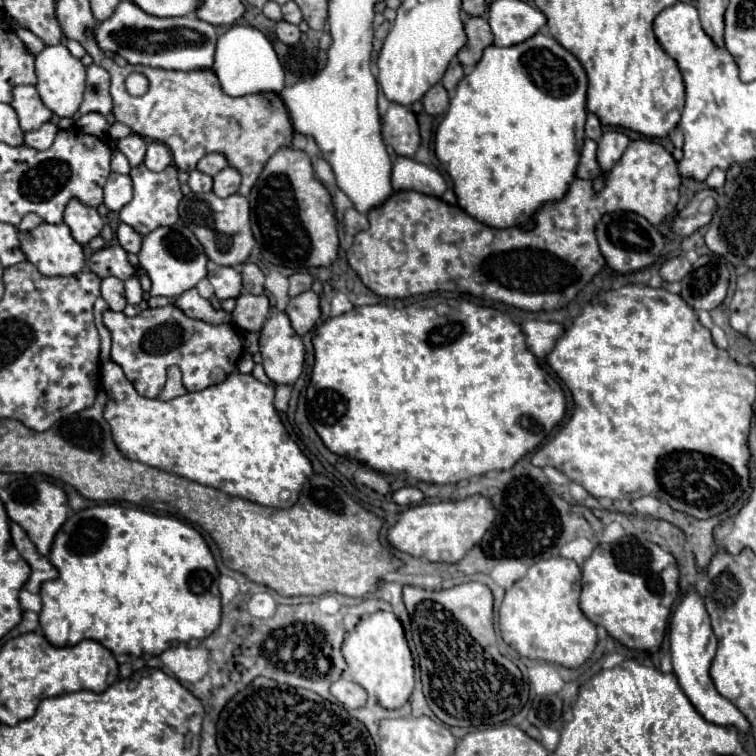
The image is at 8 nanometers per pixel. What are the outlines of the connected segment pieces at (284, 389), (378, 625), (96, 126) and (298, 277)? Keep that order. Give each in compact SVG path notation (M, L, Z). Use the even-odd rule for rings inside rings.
M278 385L275 390L274 406L276 411L288 409L293 387L291 385Z
M376 611L368 617L362 617L358 625L346 633L342 655L348 663L352 679L362 685L368 695L374 695L382 707L398 709L410 699L414 687L414 661L402 623L394 613Z
M88 113L88 115L82 115L78 119L78 127L84 131L84 133L90 133L90 135L96 135L100 139L106 139L108 137L108 121L104 115L100 113Z
M294 273L294 275L288 279L288 283L290 283L288 295L290 295L290 297L296 297L296 295L308 291L308 289L312 287L312 281L314 281L314 279L312 279L312 275L308 275L308 273Z

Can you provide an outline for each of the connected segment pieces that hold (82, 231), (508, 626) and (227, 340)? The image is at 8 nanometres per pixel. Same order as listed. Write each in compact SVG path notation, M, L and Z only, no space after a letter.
M72 199L64 211L64 223L70 227L72 237L84 245L88 243L92 237L100 235L102 227L104 227L104 219L98 215L98 211L94 207L82 205L80 201Z
M552 557L534 563L528 573L518 579L508 591L500 605L500 635L520 655L530 659L542 659L562 667L580 667L586 663L596 647L596 625L580 611L580 567L572 559Z
M172 303L160 309L144 309L136 317L108 309L104 313L104 325L112 335L110 359L122 367L126 379L142 397L158 397L170 365L180 367L182 385L188 391L200 391L220 383L236 371L242 353L242 337L232 323L210 325L200 319L190 319Z

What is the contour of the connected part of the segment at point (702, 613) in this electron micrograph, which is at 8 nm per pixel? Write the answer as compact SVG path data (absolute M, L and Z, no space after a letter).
M694 587L688 589L688 593L682 597L682 601L678 603L678 607L672 615L670 643L672 643L670 655L672 655L672 665L674 665L674 673L678 677L678 683L680 683L680 687L684 687L684 693L688 695L692 705L700 711L700 715L704 715L704 719L708 719L710 723L734 725L734 727L738 727L738 731L746 733L748 731L746 717L726 697L722 697L716 691L714 681L710 677L710 663L714 659L718 641L710 627L710 617L704 607L704 599L698 595L698 591Z

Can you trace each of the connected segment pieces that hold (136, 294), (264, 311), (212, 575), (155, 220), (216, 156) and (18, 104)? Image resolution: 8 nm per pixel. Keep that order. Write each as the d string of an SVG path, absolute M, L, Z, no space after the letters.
M130 277L124 285L126 285L126 301L138 305L142 301L142 287L140 287L138 279L136 277Z
M244 295L236 297L236 307L230 313L232 321L242 331L260 331L268 319L270 303L266 295Z
M119 504L94 505L94 507L82 509L82 511L74 513L72 517L68 517L64 521L64 525L60 527L60 531L56 533L56 539L52 543L48 559L52 559L52 565L58 569L58 579L44 583L44 587L40 589L40 597L42 597L42 603L44 603L42 611L40 611L40 627L44 631L44 637L48 639L48 643L52 643L54 647L68 647L68 645L80 643L82 639L94 639L94 641L102 643L106 649L110 649L112 653L160 655L168 647L172 647L176 643L188 643L190 639L204 639L204 637L208 637L220 625L220 591L218 591L218 577L220 577L220 573L216 569L214 557L212 557L206 541L202 539L202 535L192 525L188 525L188 523L175 516L168 514L158 515L135 506L120 506Z
M138 165L138 167L132 167L130 177L134 183L134 197L118 213L122 223L136 229L140 235L148 235L150 231L154 231L156 227L162 227L162 225L174 225L178 221L178 203L182 199L178 169L174 165L170 165L164 171L154 173L154 171L148 171L144 165Z
M210 153L210 155L206 155L204 159L198 161L196 169L202 171L202 173L206 173L206 175L212 175L212 177L214 177L214 175L216 175L218 171L222 171L226 165L228 165L228 161L226 161L224 155L220 155L220 153Z
M18 85L12 89L12 103L10 103L18 115L22 131L38 129L42 123L46 123L52 117L52 111L44 107L38 89L34 85Z

